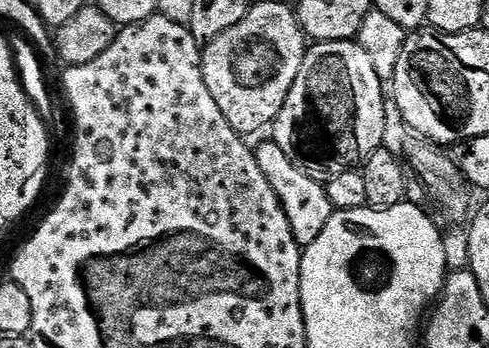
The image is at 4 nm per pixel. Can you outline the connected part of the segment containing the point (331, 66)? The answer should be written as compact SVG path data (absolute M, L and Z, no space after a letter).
M359 41L318 42L304 51L302 68L290 88L290 96L286 96L282 112L276 117L274 140L286 152L286 156L290 156L294 168L313 176L340 174L343 170L359 167L365 158L381 149L385 105L385 87Z

